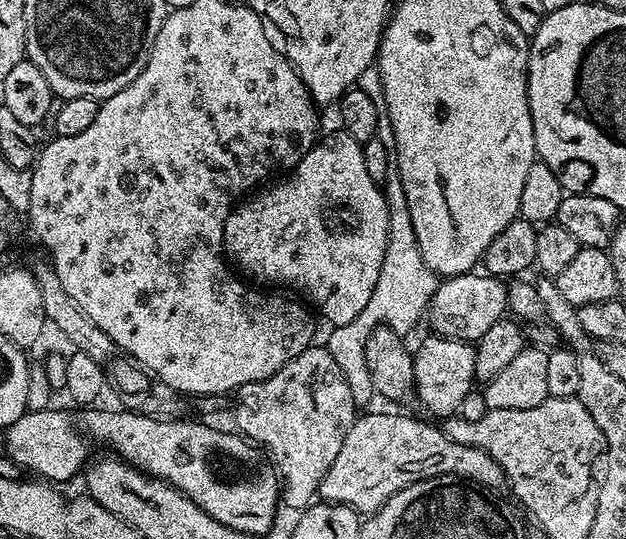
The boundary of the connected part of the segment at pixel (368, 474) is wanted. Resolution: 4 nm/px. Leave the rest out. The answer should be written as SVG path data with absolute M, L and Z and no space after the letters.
M365 413L356 418L347 431L347 439L343 439L343 447L339 455L335 455L335 463L331 463L331 471L323 475L320 500L335 505L349 505L356 509L358 514L368 515L376 513L387 503L391 495L403 491L403 487L426 481L432 477L456 477L473 482L474 485L486 485L488 489L498 491L506 488L507 482L503 467L487 455L479 447L471 447L467 443L451 440L440 424L432 420L420 421L417 417L408 417L405 413Z

